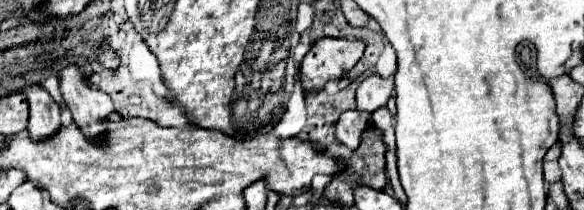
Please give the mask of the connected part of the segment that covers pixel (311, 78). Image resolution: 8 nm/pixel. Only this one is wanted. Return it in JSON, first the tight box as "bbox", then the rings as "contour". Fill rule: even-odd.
{"bbox":[298,37,364,93],"contour":[[[324,37],[312,45],[298,67],[298,81],[304,93],[318,93],[324,83],[340,79],[348,73],[364,53],[364,43],[358,39]]]}

